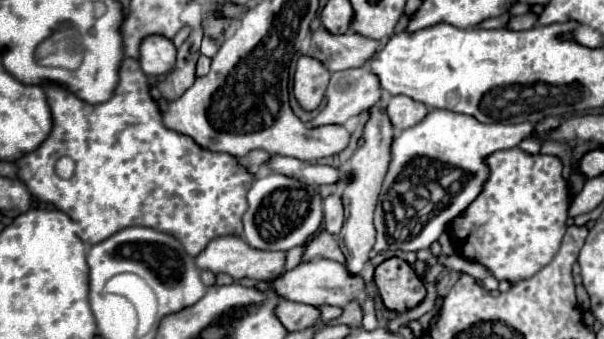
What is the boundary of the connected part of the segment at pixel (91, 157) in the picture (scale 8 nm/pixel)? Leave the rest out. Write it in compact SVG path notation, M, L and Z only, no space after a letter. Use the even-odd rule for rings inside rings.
M125 58L119 70L119 84L111 100L103 104L87 104L61 86L47 86L47 102L53 112L53 130L49 138L31 154L17 160L19 178L29 192L41 202L53 204L63 210L73 222L79 224L79 238L85 244L99 244L127 226L149 226L159 232L175 236L185 250L195 258L205 246L219 236L241 236L241 218L247 210L247 190L251 188L251 174L239 166L231 154L203 150L193 138L167 130L161 122L161 110L149 94L147 76L135 58ZM61 156L75 160L75 174L63 180L55 174L55 162Z

